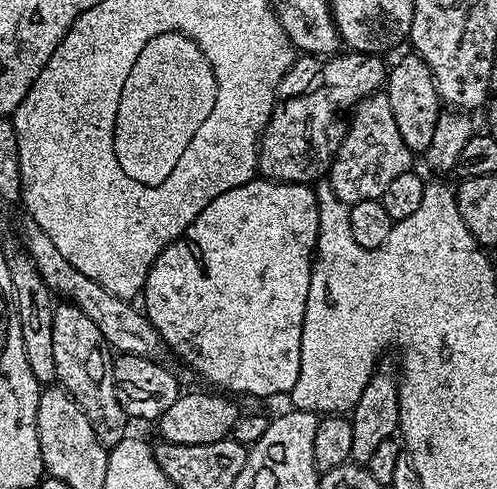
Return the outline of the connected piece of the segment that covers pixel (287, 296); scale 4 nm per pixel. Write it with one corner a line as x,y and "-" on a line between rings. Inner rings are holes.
249,179
244,185
234,187
218,199
214,199
194,219
194,223
182,237
171,241
152,264
150,275
144,284
142,294
143,312
147,313
150,323
160,333
160,338
173,354
177,353
196,373
201,373
208,381
213,381
221,390
229,394
247,395
257,399
272,397
275,393
291,394
294,383
298,383
298,371
302,359
302,323
306,315
306,295
310,291
310,275
318,239
318,203
316,190
312,185
291,185
285,181

